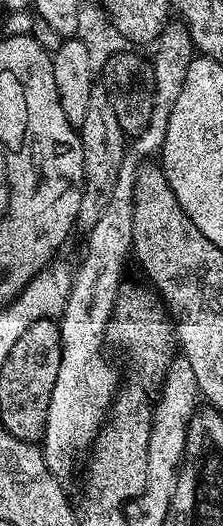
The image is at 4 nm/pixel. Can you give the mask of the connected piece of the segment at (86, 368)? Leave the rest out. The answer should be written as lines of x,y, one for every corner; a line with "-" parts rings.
174,21
162,30
156,43
158,51
155,52
154,58
152,57
154,71
152,120
148,120
148,128
144,128
144,132
140,132
140,136
133,139
132,152
127,153
126,159
122,162
116,188
112,188
112,197
108,199
108,208
104,208
100,220
96,220
96,224
85,235
86,252
80,259
86,266
83,266
82,274
78,276
78,282
75,282
69,308
65,307
60,315
62,327
60,372
56,372
56,388
52,388
52,400
48,404
46,432
40,439
40,449
46,458
48,468
59,480
66,480
66,477
73,472
78,449
86,441
87,445
97,435
103,425
108,403
115,393
113,390
116,390
114,370
102,359
102,349
108,346
106,329
116,304
116,292
124,281
122,268
126,264
126,257
128,259
131,257
134,244
132,240
134,181
138,175
140,160
153,159
150,157
153,154
155,157
162,149
168,128
168,116
172,116
172,108
188,76
188,64
196,54
188,28
181,21

